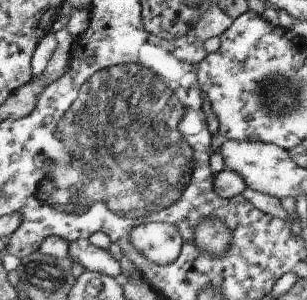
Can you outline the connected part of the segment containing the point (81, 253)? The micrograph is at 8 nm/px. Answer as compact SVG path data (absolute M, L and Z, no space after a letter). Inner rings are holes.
M78 238L67 243L67 255L89 272L117 278L121 275L121 267L108 253L88 242L87 238Z

